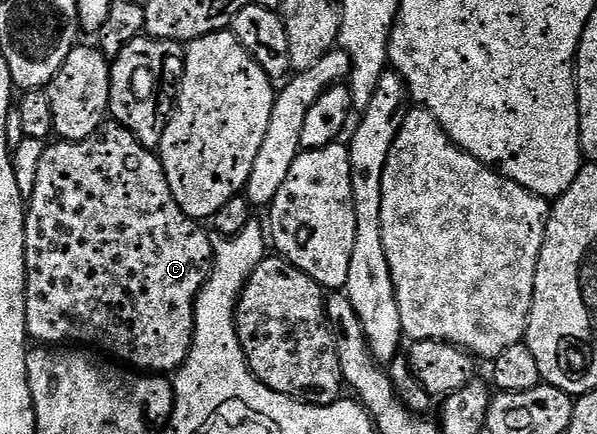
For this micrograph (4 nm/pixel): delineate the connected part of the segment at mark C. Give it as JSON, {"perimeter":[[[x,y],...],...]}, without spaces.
{"perimeter":[[[104,123],[97,129],[96,133],[90,135],[81,141],[61,140],[58,145],[49,144],[44,150],[41,162],[38,163],[37,178],[34,180],[34,189],[32,197],[27,198],[26,212],[24,214],[24,254],[26,255],[26,327],[28,328],[29,338],[33,342],[43,343],[48,347],[60,347],[63,341],[81,341],[84,345],[97,345],[100,349],[105,349],[108,353],[113,353],[120,361],[125,361],[128,365],[133,365],[133,370],[143,371],[148,375],[172,375],[183,365],[185,358],[188,357],[188,351],[192,346],[192,332],[194,329],[194,311],[196,310],[196,297],[202,291],[206,283],[209,271],[212,270],[212,237],[203,229],[199,220],[190,218],[178,207],[174,195],[170,191],[170,183],[166,179],[164,164],[161,163],[159,156],[153,150],[142,147],[138,139],[128,129],[122,128],[115,123]]]}

